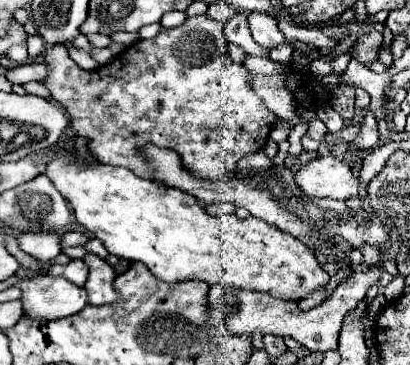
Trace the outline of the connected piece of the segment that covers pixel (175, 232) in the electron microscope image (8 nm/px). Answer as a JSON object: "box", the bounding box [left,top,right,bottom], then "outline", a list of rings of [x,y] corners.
{"box":[47,156,329,300],"outline":[[[57,156],[47,164],[47,176],[55,188],[71,202],[77,222],[83,224],[95,238],[99,238],[109,254],[115,254],[129,262],[143,262],[159,280],[177,284],[185,280],[201,280],[209,286],[223,284],[225,288],[243,288],[253,292],[265,292],[281,300],[301,300],[329,282],[329,274],[319,266],[315,254],[297,238],[269,226],[253,216],[241,220],[235,214],[211,216],[191,194],[161,186],[153,180],[135,176],[127,168],[107,164],[77,164],[65,156]]]}

